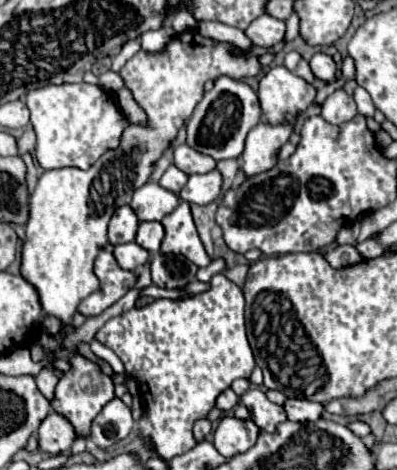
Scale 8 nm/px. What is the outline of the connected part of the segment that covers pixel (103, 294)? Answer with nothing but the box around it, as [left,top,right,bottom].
[78,249,136,317]

